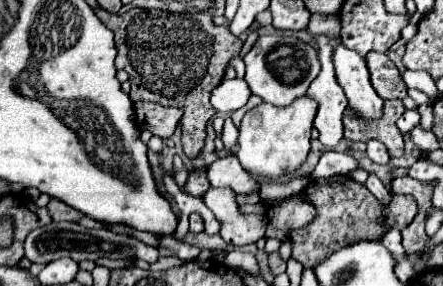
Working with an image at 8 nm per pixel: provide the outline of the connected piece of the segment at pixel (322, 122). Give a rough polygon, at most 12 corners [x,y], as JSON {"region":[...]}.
{"region":[[317,37],[323,69],[307,95],[319,103],[315,129],[325,147],[343,139],[347,97],[333,75],[337,41]]}

